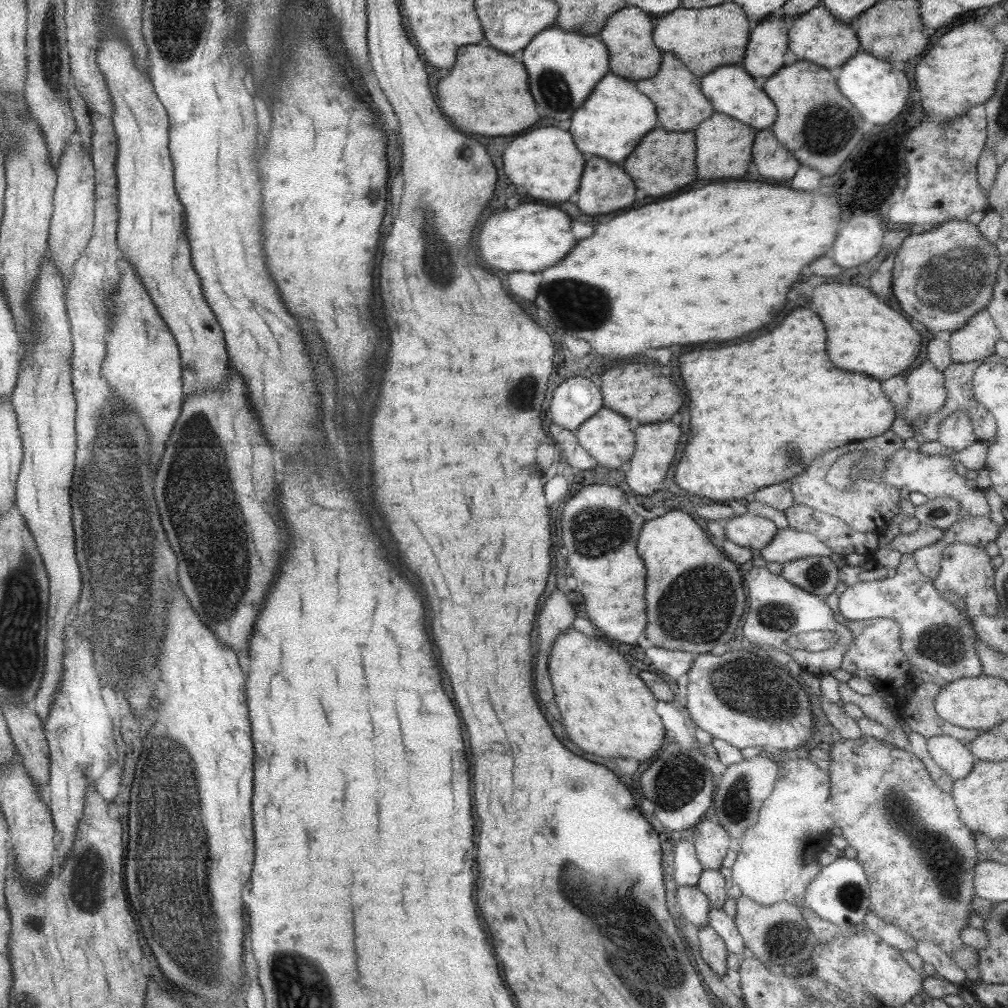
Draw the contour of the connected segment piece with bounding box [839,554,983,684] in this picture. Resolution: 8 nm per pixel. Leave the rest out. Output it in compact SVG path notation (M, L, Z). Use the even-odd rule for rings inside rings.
M902 554L896 575L892 578L849 586L840 595L839 609L841 615L850 620L895 620L901 626L901 648L906 659L917 670L927 672L941 684L983 674L980 658L976 654L978 638L971 619L953 602L942 598L942 593L920 573L913 554Z

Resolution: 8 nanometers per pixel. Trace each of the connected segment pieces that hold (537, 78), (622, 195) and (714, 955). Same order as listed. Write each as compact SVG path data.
M550 28L538 34L522 50L522 64L530 74L530 92L536 98L538 114L558 120L560 128L568 130L574 110L586 102L594 86L610 72L608 52L604 42L596 36L584 36L560 28Z
M598 156L586 162L576 202L584 214L608 214L628 208L634 200L634 180L620 166Z
M708 924L698 930L698 940L700 942L699 951L706 964L710 966L716 974L723 977L727 971L727 956L729 950L722 940L722 937Z

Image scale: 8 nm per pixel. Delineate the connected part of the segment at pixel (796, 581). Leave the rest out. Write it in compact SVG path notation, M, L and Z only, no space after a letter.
M808 556L783 565L781 576L787 582L819 596L823 601L840 582L839 569L829 556Z

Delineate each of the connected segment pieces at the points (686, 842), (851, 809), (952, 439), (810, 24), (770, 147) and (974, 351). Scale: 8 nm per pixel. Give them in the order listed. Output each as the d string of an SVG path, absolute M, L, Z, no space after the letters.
M689 835L674 844L674 878L675 882L684 886L696 886L705 869L695 851L695 844Z
M862 736L856 740L841 739L836 742L829 751L829 775L830 775L830 797L826 810L830 812L834 826L842 830L842 836L848 840L852 848L858 852L856 860L864 867L867 879L871 886L871 911L884 920L884 923L894 924L906 932L910 937L913 936L916 941L928 940L938 944L946 954L953 954L955 950L960 950L965 946L962 940L962 931L968 927L971 909L971 900L976 898L976 889L974 884L975 868L979 863L979 852L976 849L974 833L968 828L960 818L958 807L955 805L952 794L944 792L930 776L925 764L905 748L897 747L890 741L878 740L874 737Z
M964 411L946 417L938 427L937 441L948 449L962 450L977 440L971 418Z
M823 4L815 6L810 12L805 12L800 18L793 18L790 22L794 22L794 26L790 28L790 48L798 56L798 60L810 60L816 64L824 64L826 68L836 68L846 64L846 58L852 58L861 50L856 30L834 18Z
M760 130L753 146L753 162L768 180L790 180L802 165L770 130Z
M979 310L960 330L951 334L949 345L954 363L974 362L995 353L1001 332L988 310Z

